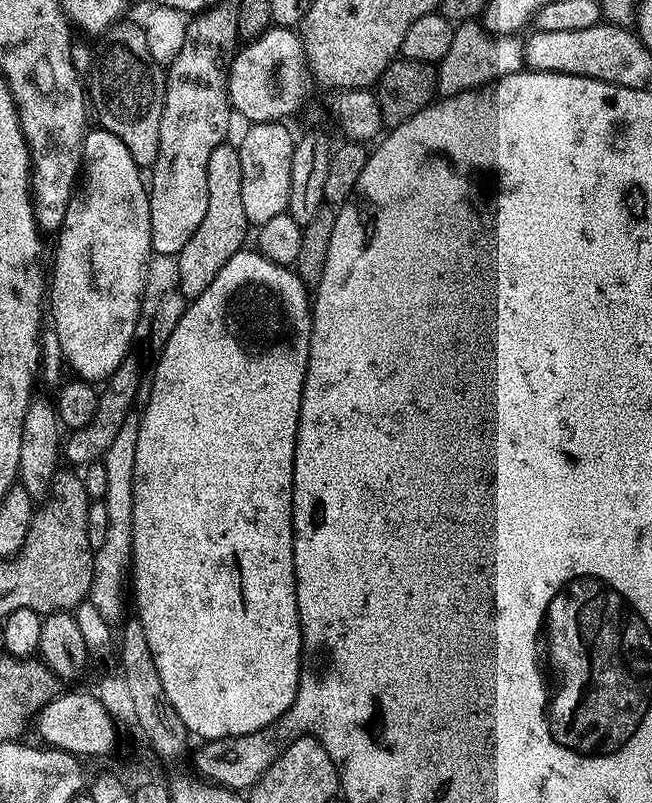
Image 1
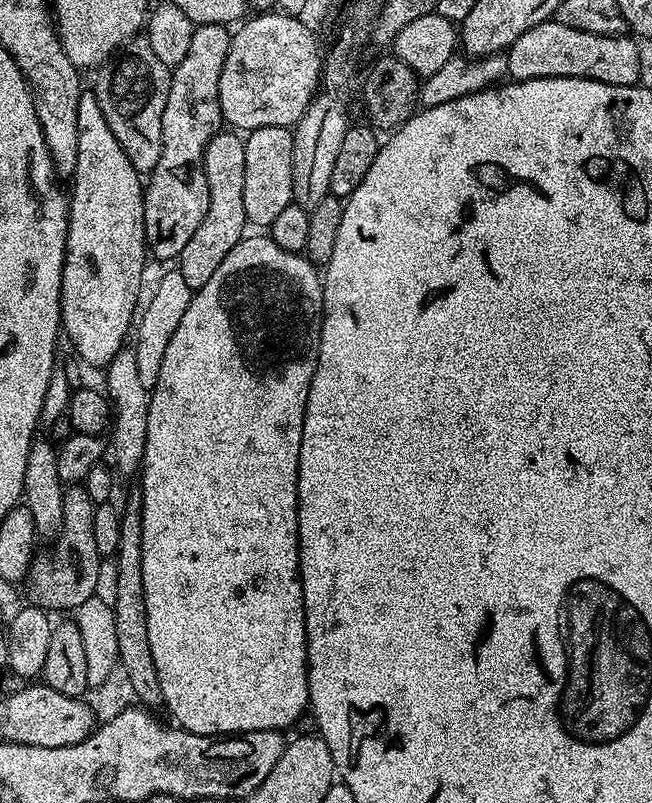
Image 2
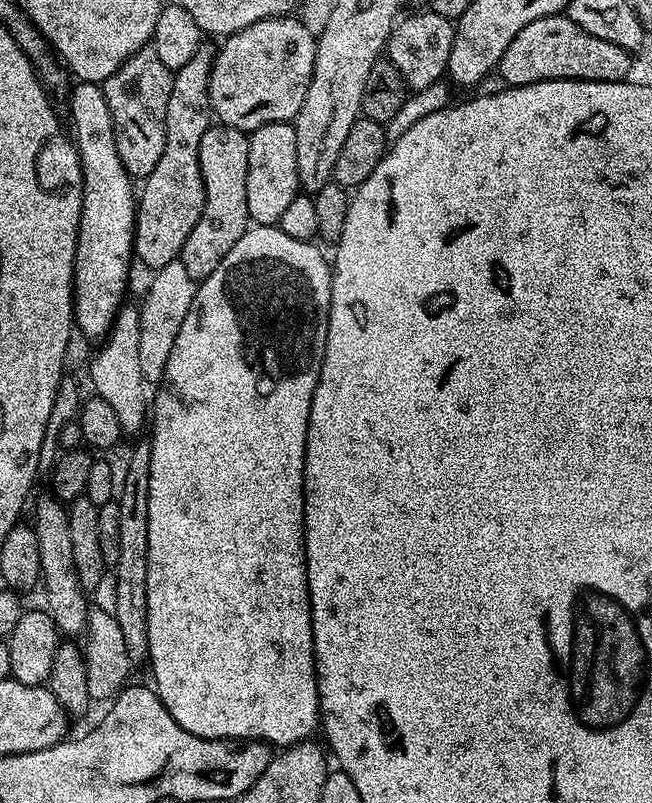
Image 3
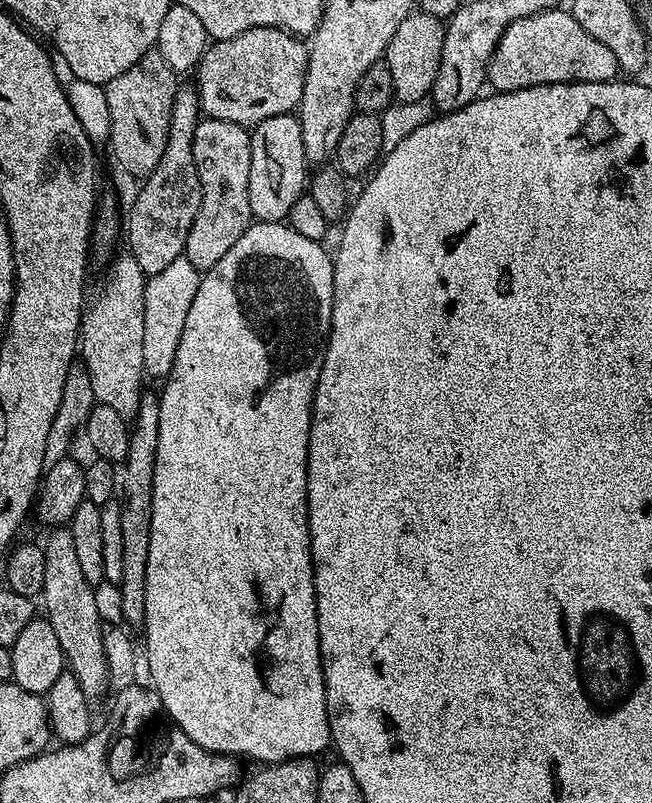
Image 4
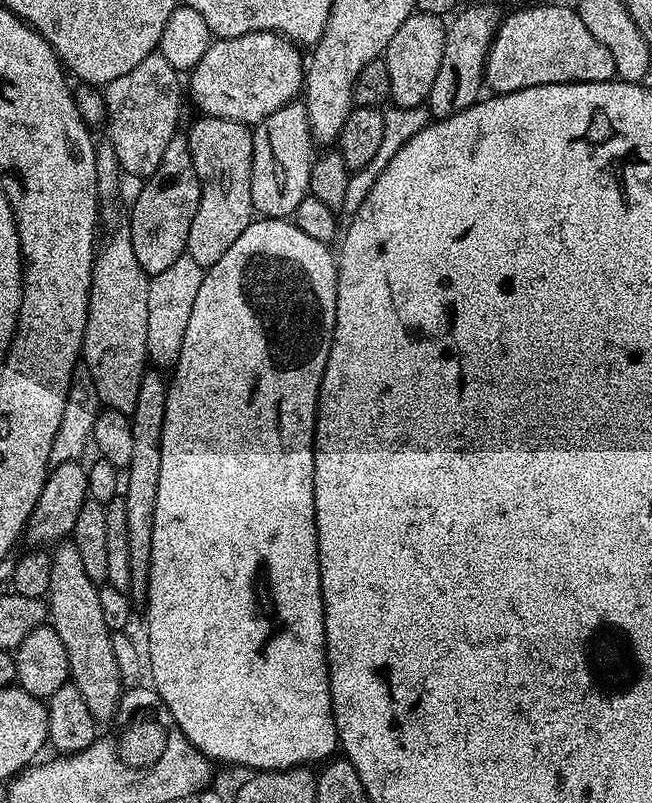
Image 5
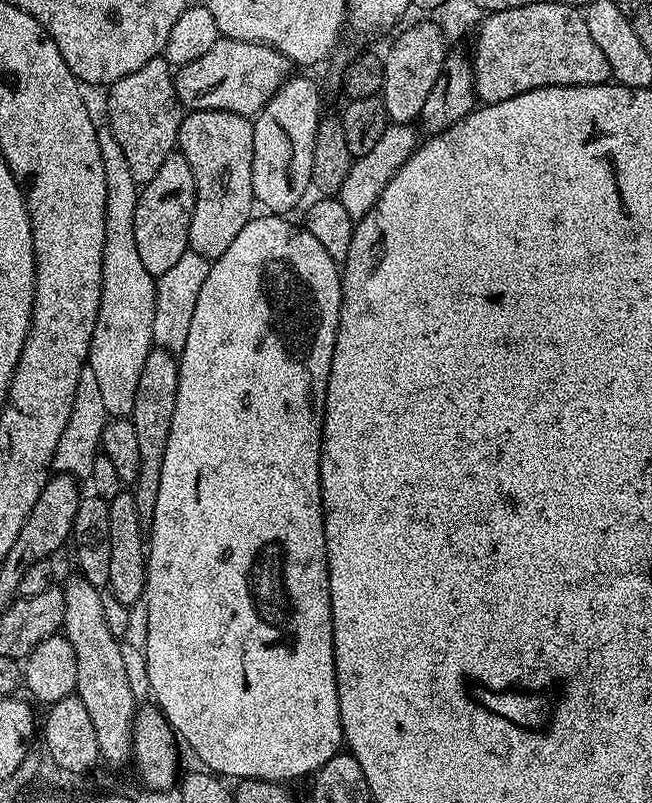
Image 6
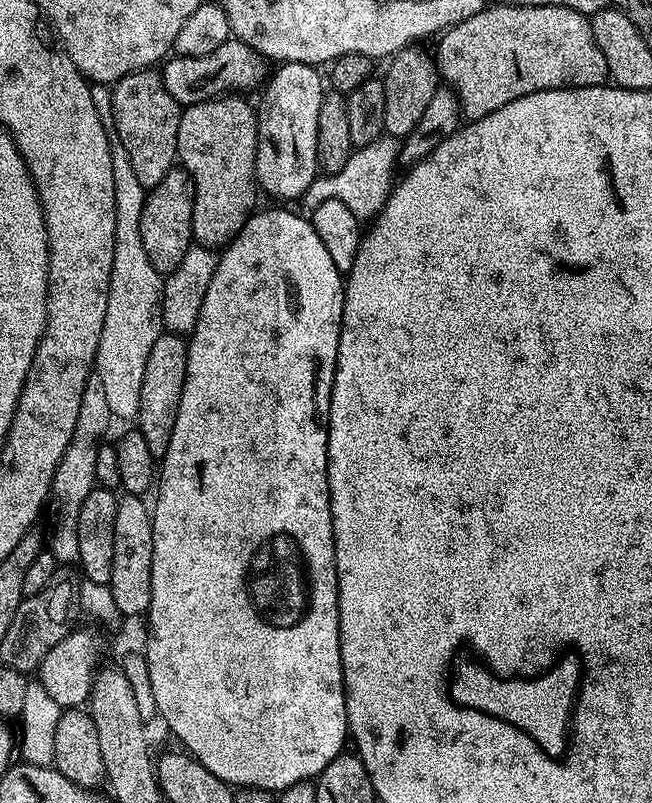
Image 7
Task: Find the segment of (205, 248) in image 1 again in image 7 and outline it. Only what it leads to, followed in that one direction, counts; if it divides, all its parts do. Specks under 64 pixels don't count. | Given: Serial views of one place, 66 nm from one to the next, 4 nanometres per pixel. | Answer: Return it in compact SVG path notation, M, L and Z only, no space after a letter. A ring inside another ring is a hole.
M236 94L189 104L180 113L176 155L184 171L192 177L192 238L199 247L223 249L238 235L257 207L257 115L257 109Z

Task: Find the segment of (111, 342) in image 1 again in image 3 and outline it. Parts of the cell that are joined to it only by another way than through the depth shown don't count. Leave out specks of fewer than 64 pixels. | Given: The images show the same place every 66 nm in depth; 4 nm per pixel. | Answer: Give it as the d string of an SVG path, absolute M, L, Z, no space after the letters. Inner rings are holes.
M73 83L68 112L72 115L72 128L76 131L75 151L80 153L80 172L84 175L84 197L80 207L80 229L76 232L76 275L72 277L74 289L74 324L84 336L107 336L116 320L116 313L125 303L124 291L128 288L128 267L134 264L134 230L136 229L137 193L132 192L133 177L118 158L116 132L112 128L110 106L99 84Z

